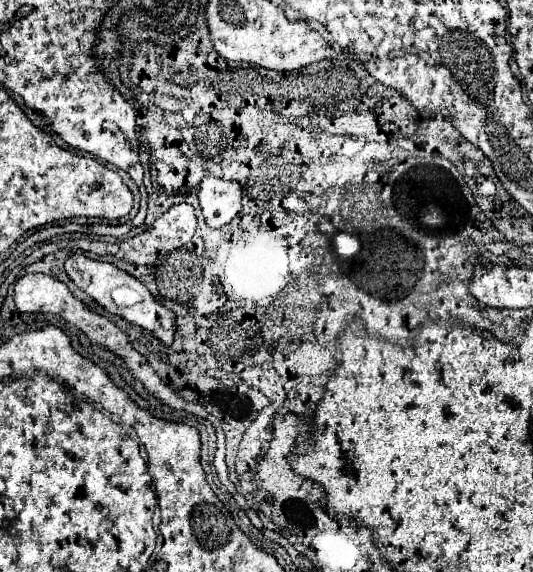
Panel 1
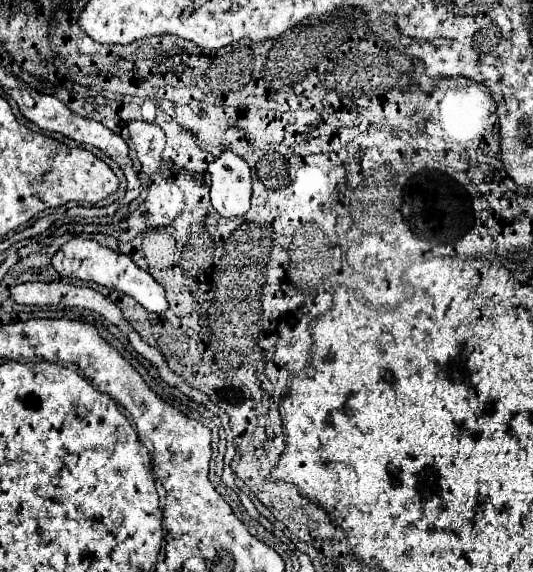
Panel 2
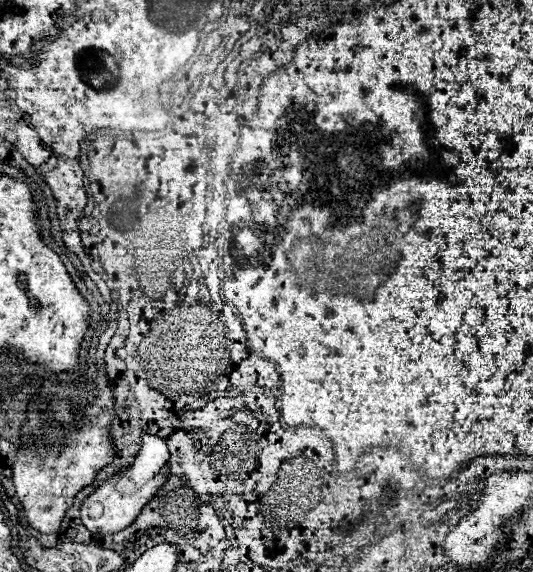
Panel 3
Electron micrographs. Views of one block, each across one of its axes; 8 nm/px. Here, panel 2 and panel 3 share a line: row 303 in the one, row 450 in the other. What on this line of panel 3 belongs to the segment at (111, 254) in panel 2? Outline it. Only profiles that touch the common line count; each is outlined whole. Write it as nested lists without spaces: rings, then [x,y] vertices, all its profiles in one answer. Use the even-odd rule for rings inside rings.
[[[148,432],[142,434],[142,446],[134,458],[134,462],[126,468],[120,468],[116,474],[112,474],[108,480],[104,480],[90,496],[82,500],[80,506],[80,520],[82,524],[96,534],[114,534],[124,530],[134,522],[134,518],[140,514],[140,510],[154,498],[158,488],[166,482],[168,470],[164,466],[168,464],[168,448],[166,442],[158,436],[152,436]]]

